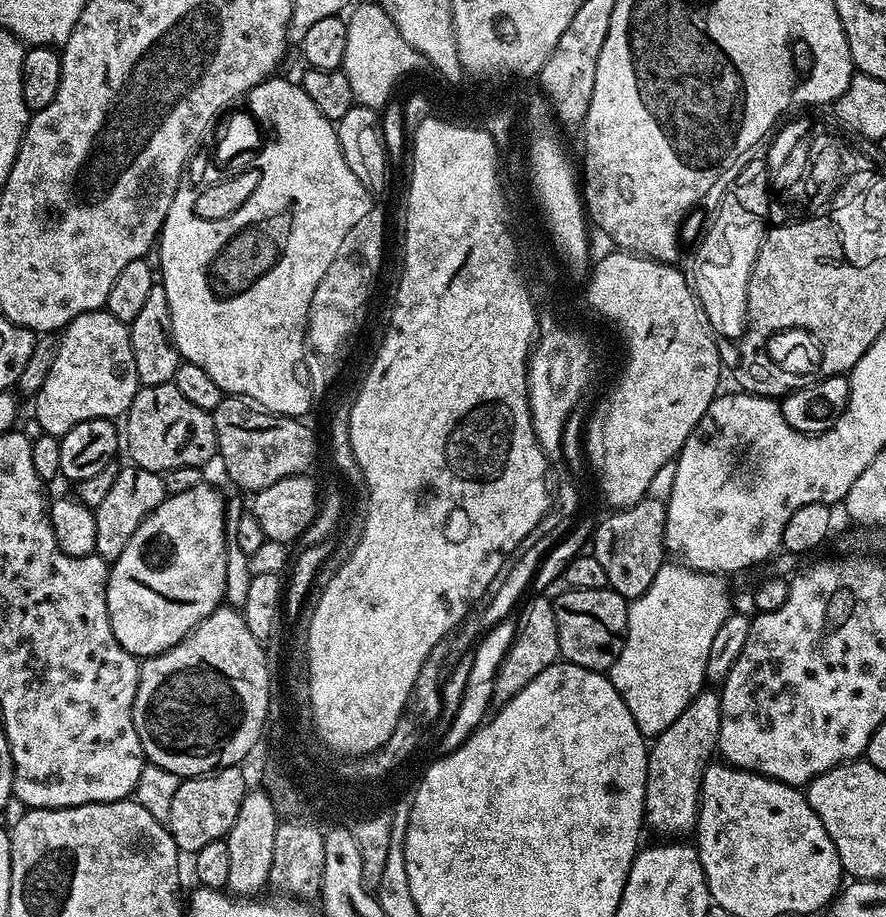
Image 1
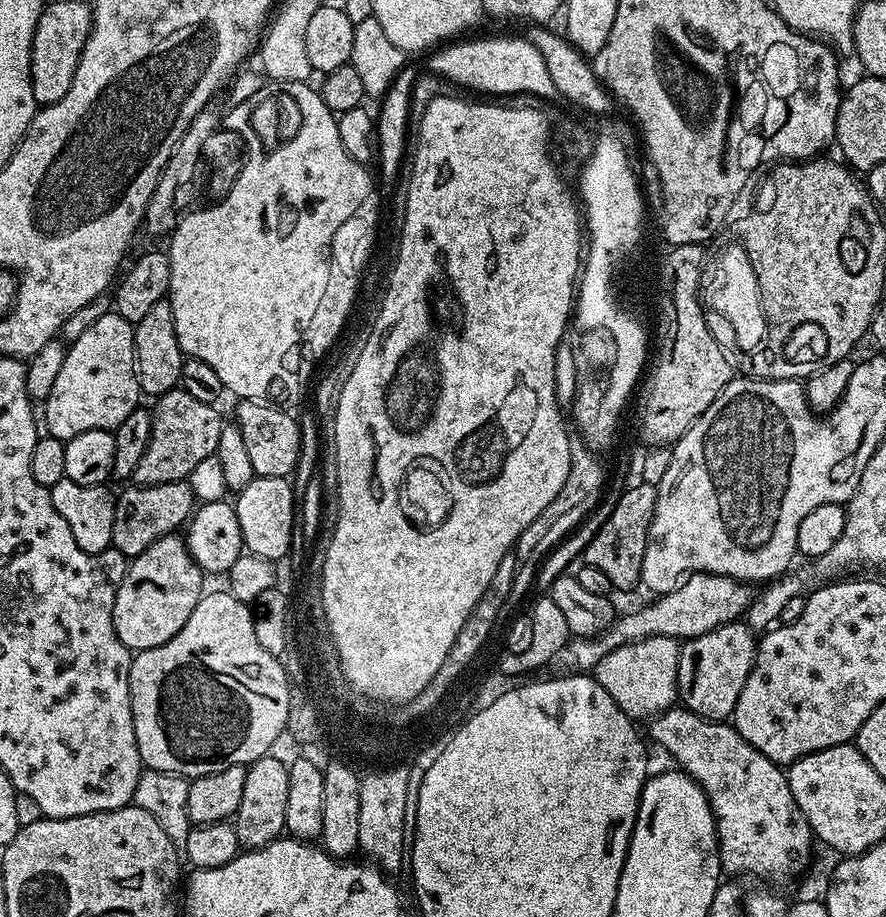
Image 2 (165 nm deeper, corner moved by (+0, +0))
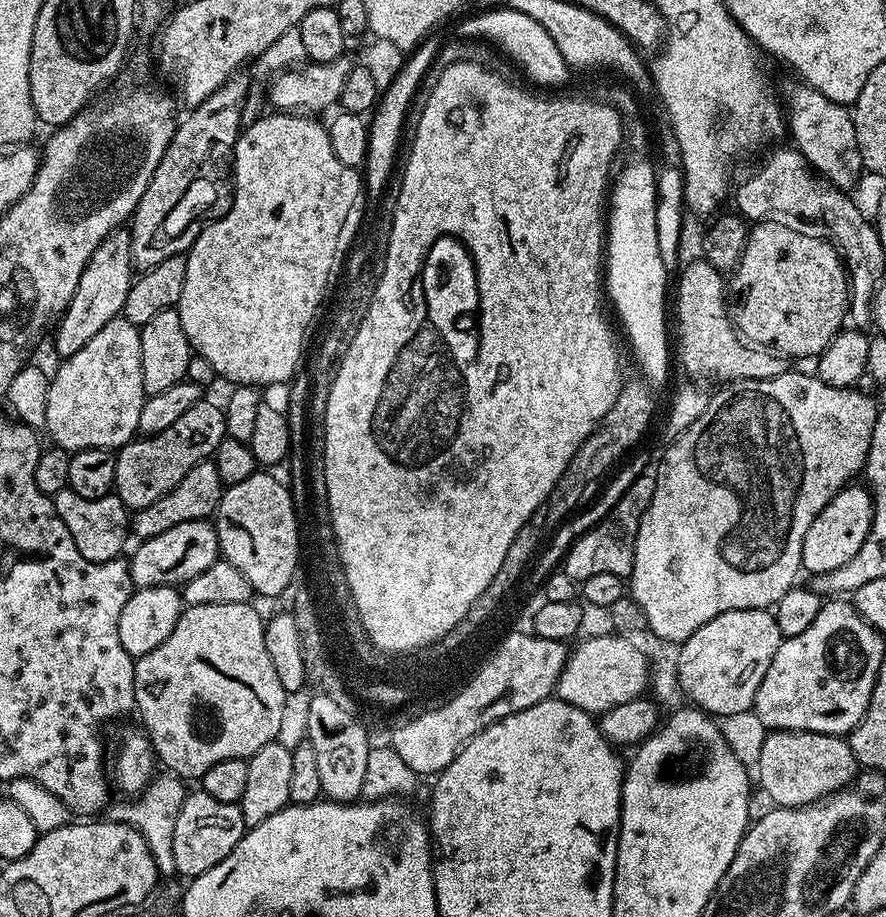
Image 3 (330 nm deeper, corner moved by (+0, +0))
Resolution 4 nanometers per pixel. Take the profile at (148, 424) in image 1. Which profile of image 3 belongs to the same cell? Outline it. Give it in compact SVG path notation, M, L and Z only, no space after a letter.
M202 398L174 426L166 426L153 436L133 438L115 453L116 482L114 494L122 501L125 508L135 510L150 506L150 502L158 502L162 494L170 494L198 462L209 459L215 453L216 447L223 442L226 435L224 408L218 403L207 404Z

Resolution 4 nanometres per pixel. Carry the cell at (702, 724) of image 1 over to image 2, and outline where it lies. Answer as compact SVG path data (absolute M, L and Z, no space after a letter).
M743 619L731 620L729 624L718 626L692 640L683 641L680 645L678 682L676 683L679 703L689 708L694 714L698 714L703 720L727 721L738 702L738 694L742 694L742 686L746 686L746 678L754 666L757 643L757 633L753 632Z

